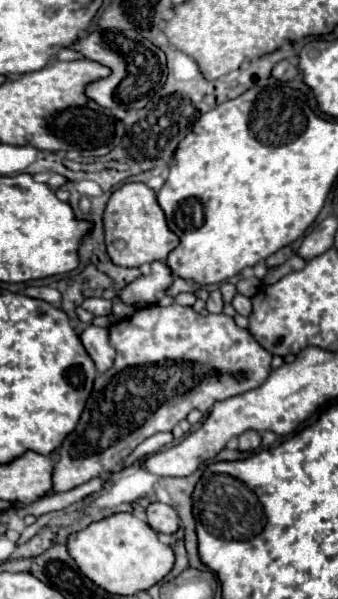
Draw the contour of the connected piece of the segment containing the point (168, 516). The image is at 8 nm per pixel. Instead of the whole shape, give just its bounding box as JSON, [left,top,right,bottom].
[148,503,178,533]

